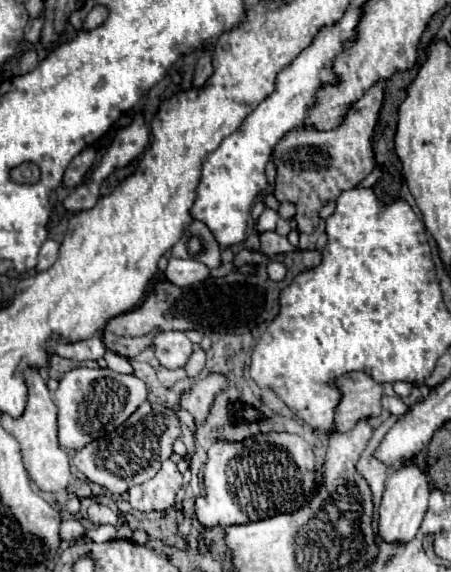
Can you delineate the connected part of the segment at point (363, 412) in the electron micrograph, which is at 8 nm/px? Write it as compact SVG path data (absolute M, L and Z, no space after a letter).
M346 373L334 381L342 393L342 401L334 413L334 429L350 431L360 419L380 415L382 405L382 387L366 373Z

